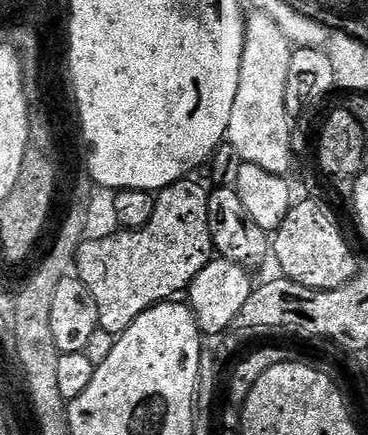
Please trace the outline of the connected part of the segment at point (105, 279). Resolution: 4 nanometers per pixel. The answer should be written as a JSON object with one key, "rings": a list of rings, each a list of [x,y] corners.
{"rings":[[[194,178],[178,179],[171,187],[164,187],[155,195],[155,216],[149,225],[136,231],[116,230],[116,235],[107,235],[104,239],[88,238],[79,246],[75,255],[74,274],[93,293],[93,301],[97,301],[99,326],[104,331],[121,336],[141,313],[158,303],[166,303],[190,288],[191,282],[211,264],[216,254],[213,237],[209,233],[209,191],[201,184],[194,183]]]}

